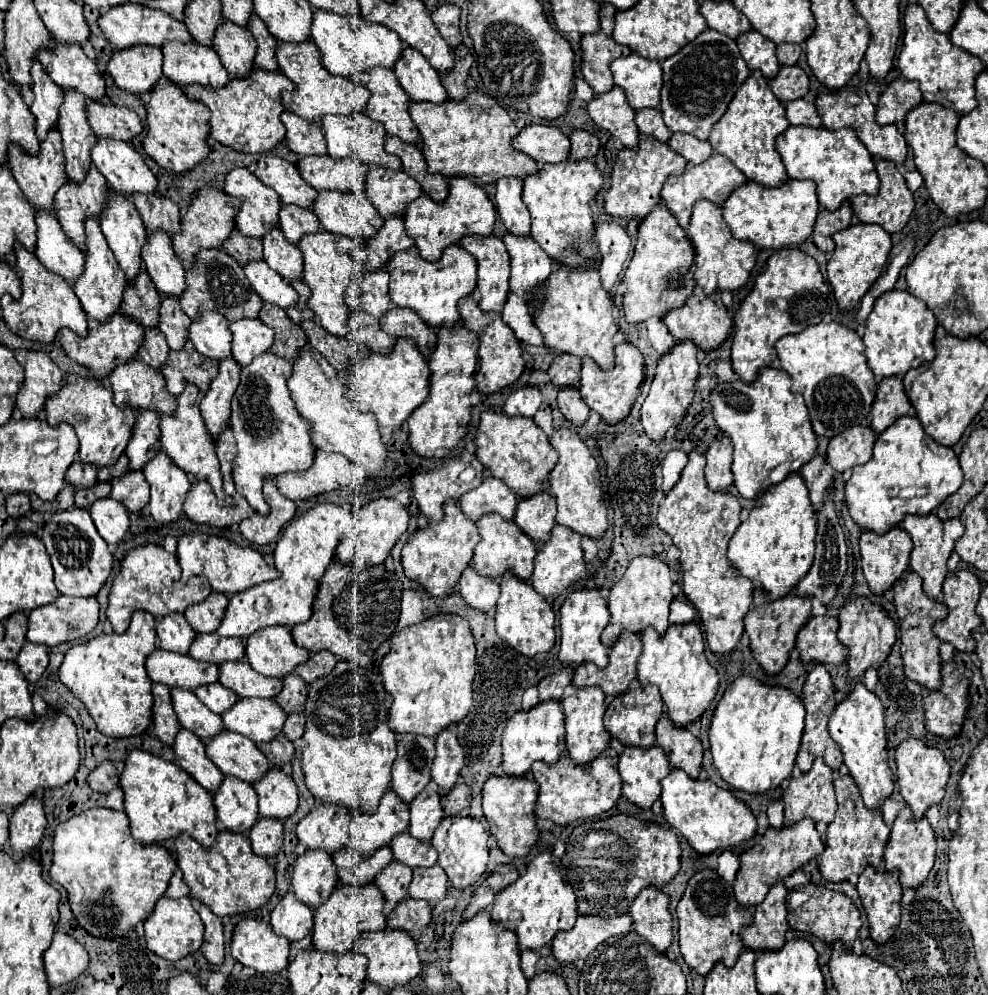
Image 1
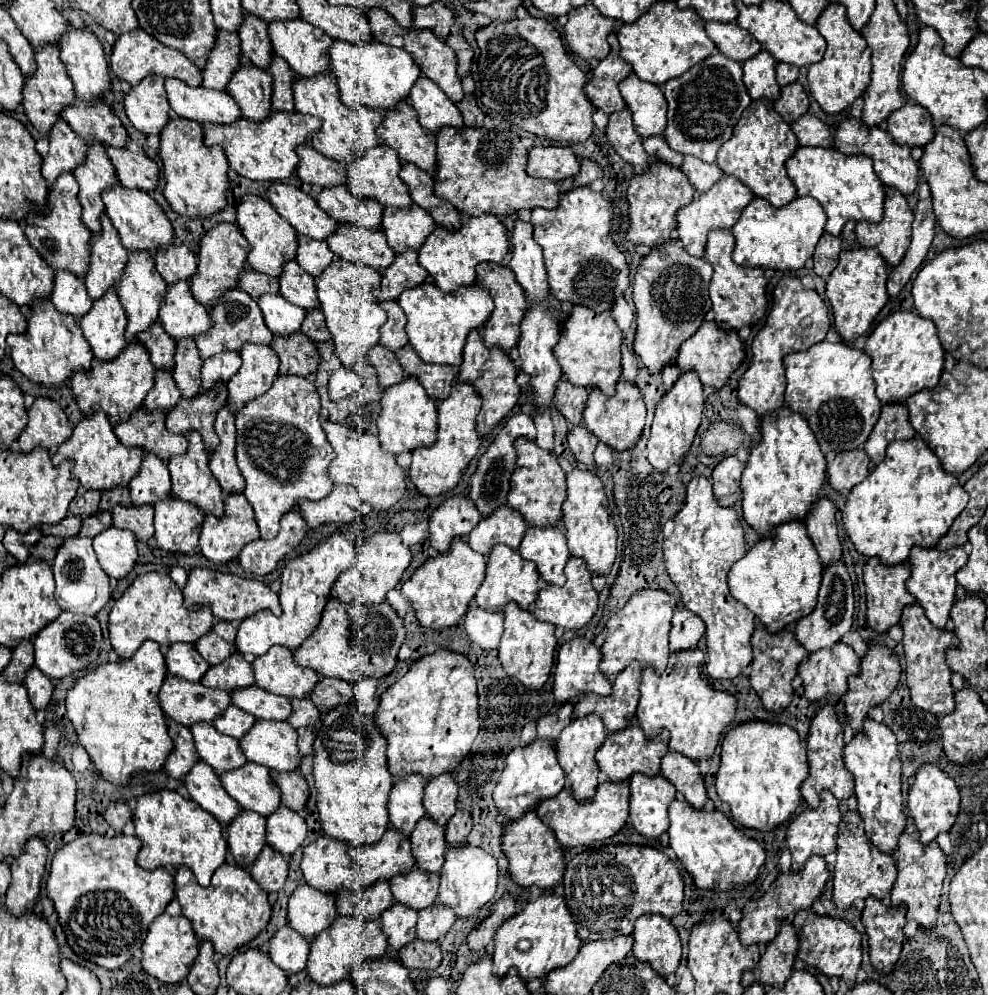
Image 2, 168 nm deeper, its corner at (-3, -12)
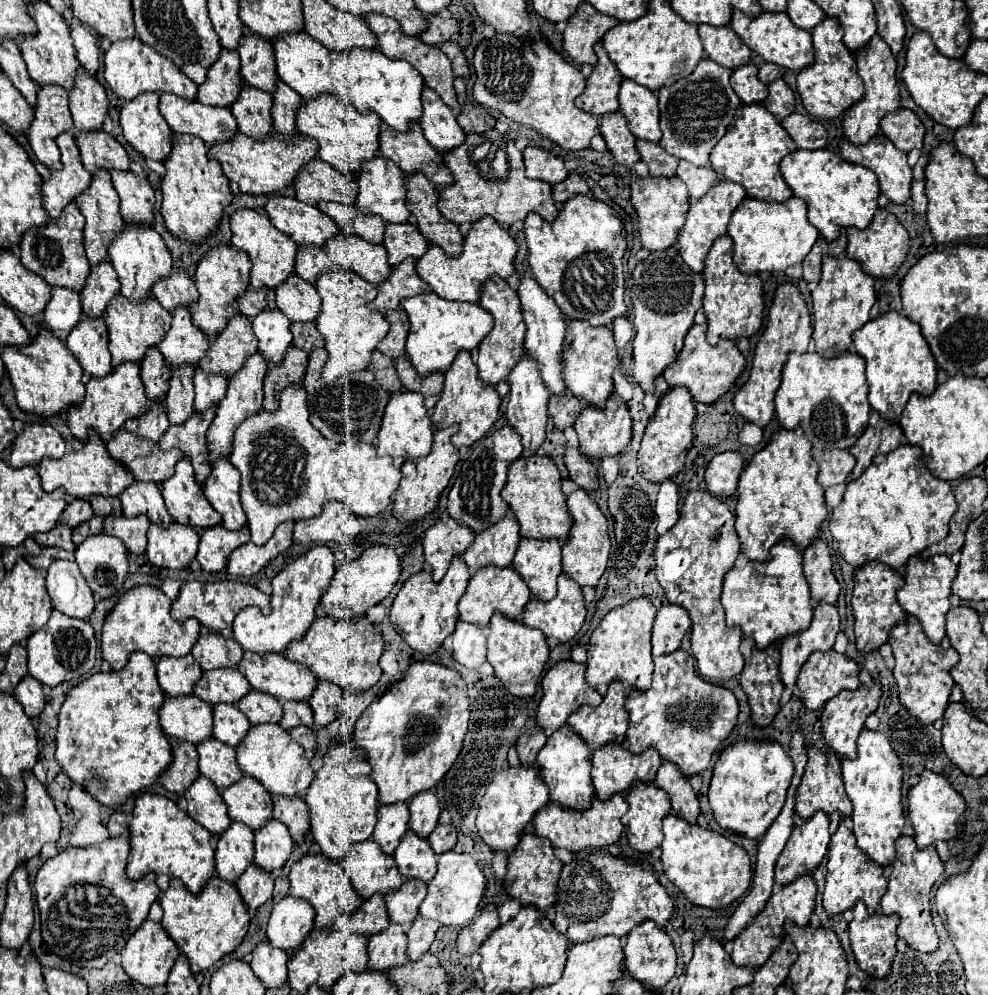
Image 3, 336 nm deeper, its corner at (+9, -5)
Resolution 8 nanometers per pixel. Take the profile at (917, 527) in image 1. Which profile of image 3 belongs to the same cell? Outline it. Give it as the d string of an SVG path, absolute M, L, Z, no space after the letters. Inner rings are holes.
M915 555L907 561L905 585L901 587L901 591L897 591L897 599L903 611L915 615L921 621L925 635L933 643L941 643L941 639L945 637L945 613L951 607L949 595L951 595L951 581L955 573L957 573L957 565L947 555L933 555L929 559Z

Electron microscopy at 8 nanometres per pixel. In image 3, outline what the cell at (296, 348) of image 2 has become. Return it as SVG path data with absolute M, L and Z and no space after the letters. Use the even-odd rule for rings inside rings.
M289 345L285 357L281 359L281 365L269 365L269 371L265 375L265 405L263 405L267 411L277 409L277 397L287 385L301 383L305 367L307 353L297 349L295 345Z

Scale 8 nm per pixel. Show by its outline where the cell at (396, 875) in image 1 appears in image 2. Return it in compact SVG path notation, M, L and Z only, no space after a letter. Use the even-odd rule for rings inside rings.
M397 902L381 916L381 930L387 936L391 958L397 958L397 952L415 940L415 922L417 912L409 912L409 908L401 908Z

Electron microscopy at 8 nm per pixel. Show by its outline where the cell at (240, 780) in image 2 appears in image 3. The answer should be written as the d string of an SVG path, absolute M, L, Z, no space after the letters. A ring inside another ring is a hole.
M243 775L241 781L225 787L221 795L229 807L229 817L249 825L251 829L259 829L271 817L271 795L265 793L265 787L255 777Z

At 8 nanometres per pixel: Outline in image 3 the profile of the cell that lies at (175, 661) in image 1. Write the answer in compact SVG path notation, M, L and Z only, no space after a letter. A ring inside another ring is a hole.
M195 695L165 697L161 709L161 727L173 739L183 739L193 745L211 737L213 705Z

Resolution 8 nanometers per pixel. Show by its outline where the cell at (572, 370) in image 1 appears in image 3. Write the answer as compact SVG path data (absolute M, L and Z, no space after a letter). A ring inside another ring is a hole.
M573 395L549 397L549 415L557 429L563 431L567 425L573 425L579 413L581 413L581 405L577 397Z

